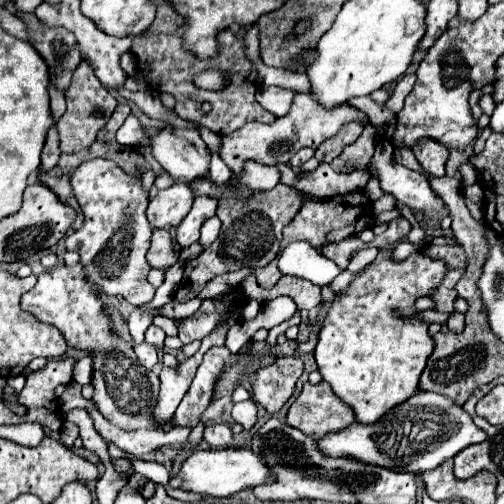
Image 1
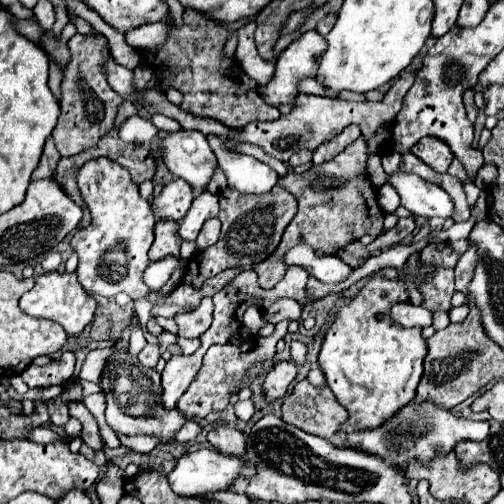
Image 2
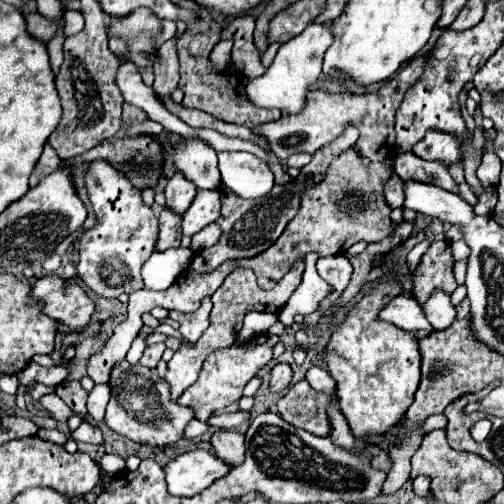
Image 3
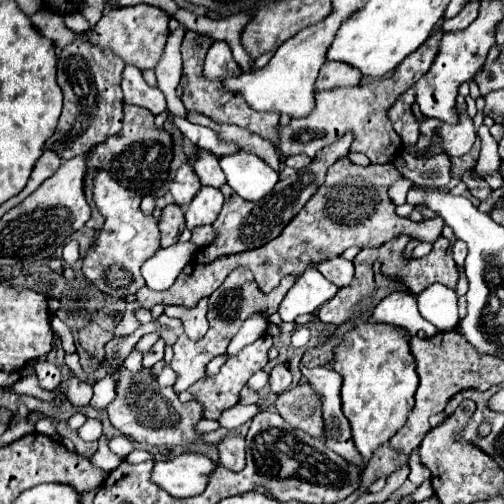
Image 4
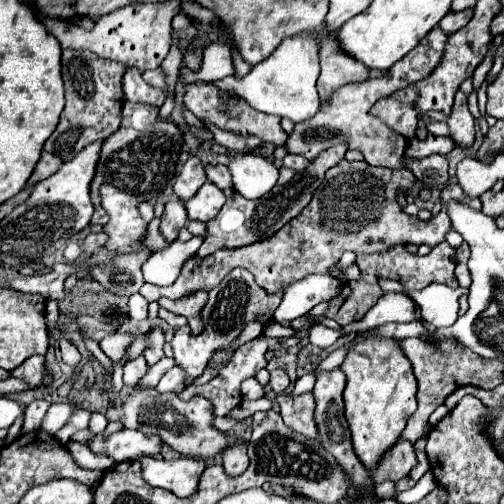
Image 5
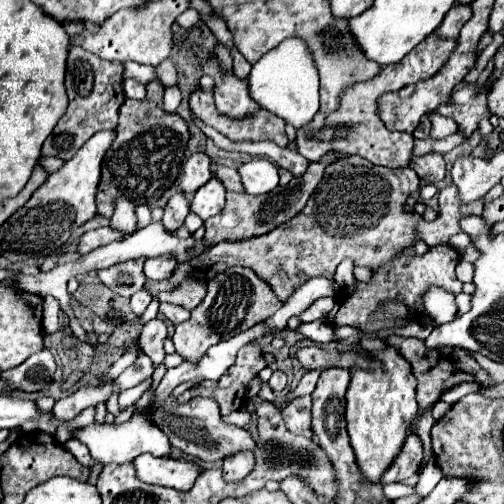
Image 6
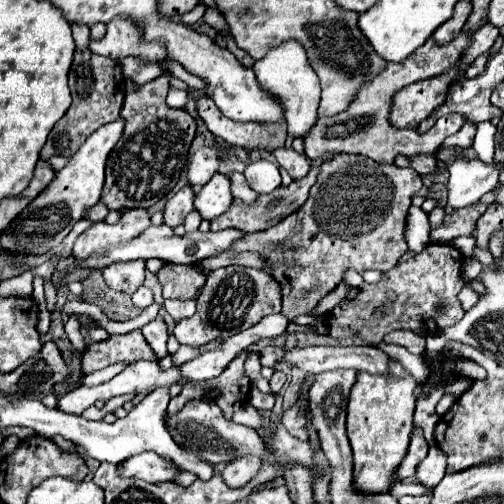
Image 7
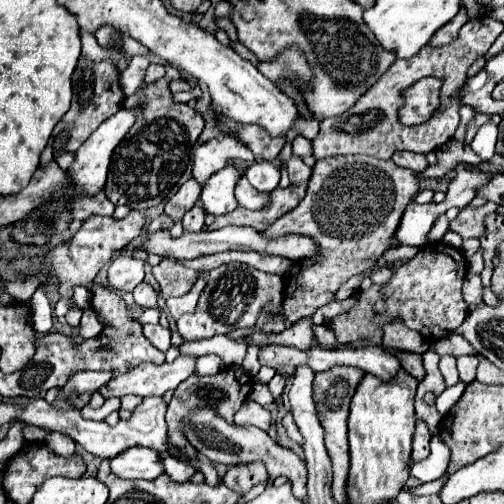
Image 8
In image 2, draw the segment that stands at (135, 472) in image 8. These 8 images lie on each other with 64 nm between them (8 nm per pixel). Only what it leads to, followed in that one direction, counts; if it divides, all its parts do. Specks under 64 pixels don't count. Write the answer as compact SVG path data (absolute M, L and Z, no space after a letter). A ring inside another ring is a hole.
M194 450L194 452L186 452L182 458L178 458L176 466L168 474L168 482L170 482L172 492L176 492L180 496L198 496L198 494L212 494L218 490L228 490L228 486L240 472L244 476L252 474L252 466L246 466L242 458L224 456L216 450Z

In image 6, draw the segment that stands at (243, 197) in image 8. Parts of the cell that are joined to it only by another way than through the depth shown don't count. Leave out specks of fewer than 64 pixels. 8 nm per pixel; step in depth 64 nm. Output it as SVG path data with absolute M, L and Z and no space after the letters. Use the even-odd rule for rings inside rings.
M224 166L224 168L218 168L218 170L214 172L214 176L222 180L222 184L226 186L226 190L238 192L238 194L246 194L246 190L244 190L244 186L242 186L242 182L240 182L240 174L238 174L234 168L226 168L226 166Z

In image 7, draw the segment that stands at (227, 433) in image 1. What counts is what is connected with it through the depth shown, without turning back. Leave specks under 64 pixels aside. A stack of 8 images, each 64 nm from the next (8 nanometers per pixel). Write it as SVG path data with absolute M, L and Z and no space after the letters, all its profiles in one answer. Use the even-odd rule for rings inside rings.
M246 456L244 460L232 460L224 466L222 478L230 488L242 488L258 476L260 466L262 466L262 462L256 460L254 456Z

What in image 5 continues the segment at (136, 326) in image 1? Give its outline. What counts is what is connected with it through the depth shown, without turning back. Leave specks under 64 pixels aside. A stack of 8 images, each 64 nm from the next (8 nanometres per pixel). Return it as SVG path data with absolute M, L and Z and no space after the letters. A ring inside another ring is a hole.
M138 356L136 360L128 362L124 366L124 386L126 388L132 388L138 384L138 380L148 372L148 364L144 360L144 356Z

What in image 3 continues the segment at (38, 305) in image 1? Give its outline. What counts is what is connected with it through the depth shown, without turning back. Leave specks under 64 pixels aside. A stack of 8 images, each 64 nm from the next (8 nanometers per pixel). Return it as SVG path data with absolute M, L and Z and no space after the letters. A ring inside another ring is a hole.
M56 274L44 276L36 282L34 298L44 302L44 314L64 322L72 330L84 328L94 312L94 302L86 296L86 292L74 282L66 282ZM122 360L112 370L110 388L112 398L108 402L104 420L114 432L148 446L168 446L184 438L184 428L194 418L194 410L180 406L170 398L170 386L160 380L156 370L140 364L132 368L126 360Z

